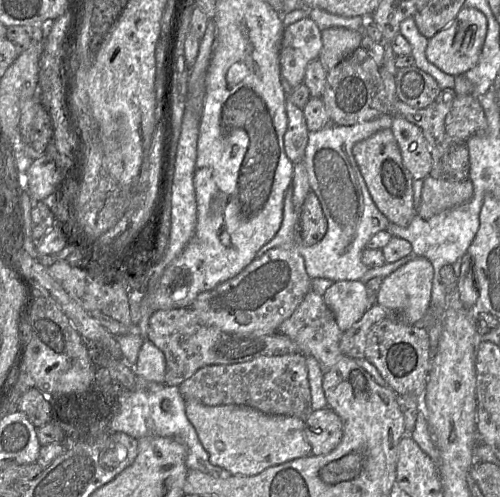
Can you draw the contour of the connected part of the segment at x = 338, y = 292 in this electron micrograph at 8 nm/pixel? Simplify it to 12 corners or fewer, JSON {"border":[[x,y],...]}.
{"border":[[360,280],[334,282],[322,298],[342,332],[368,308]]}

